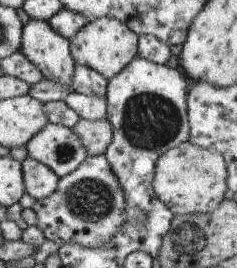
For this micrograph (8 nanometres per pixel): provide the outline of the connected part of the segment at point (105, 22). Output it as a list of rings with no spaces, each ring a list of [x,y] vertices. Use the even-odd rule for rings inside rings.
[[[102,17],[87,22],[70,40],[74,62],[89,66],[108,80],[119,73],[138,53],[138,35],[117,18]]]

